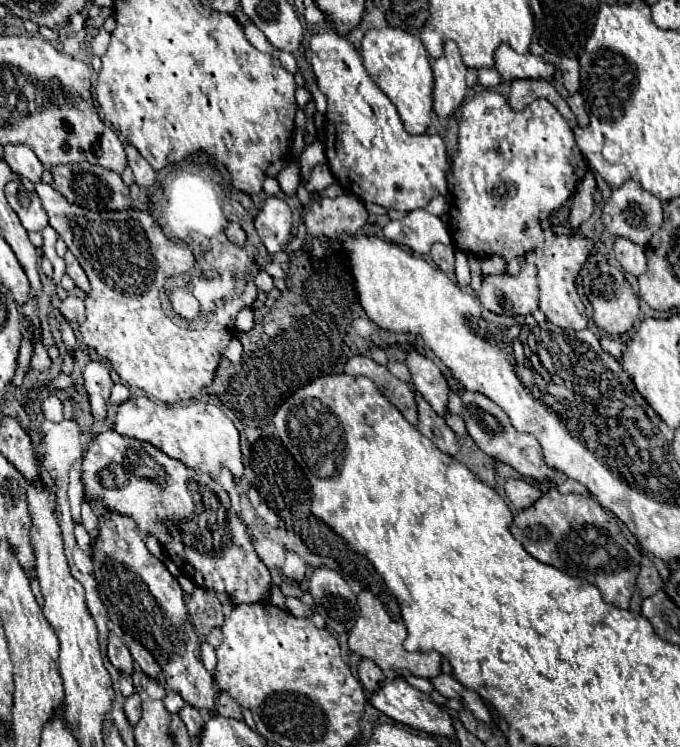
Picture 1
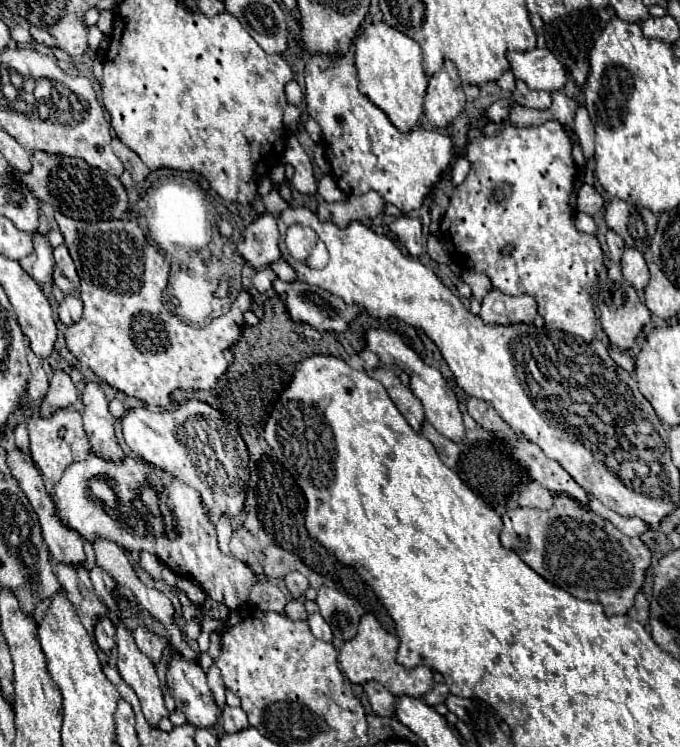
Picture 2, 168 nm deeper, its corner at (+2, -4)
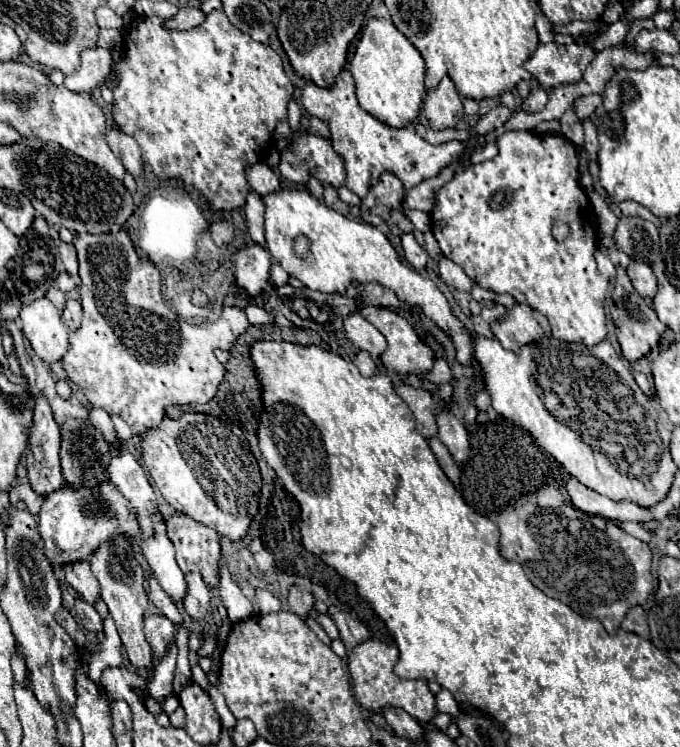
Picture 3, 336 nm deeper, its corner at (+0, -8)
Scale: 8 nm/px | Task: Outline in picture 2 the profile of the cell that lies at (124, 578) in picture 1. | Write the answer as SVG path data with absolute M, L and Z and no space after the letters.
M170 646L170 660L166 684L176 700L176 708L186 714L196 728L210 728L216 724L220 708L206 684L206 672L198 662L186 660L174 646Z

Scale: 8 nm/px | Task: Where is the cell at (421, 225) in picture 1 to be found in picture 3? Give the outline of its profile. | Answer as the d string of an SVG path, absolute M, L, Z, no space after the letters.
M404 234L404 236L402 236L402 248L404 248L404 252L406 252L406 260L408 260L408 264L410 264L414 270L422 272L424 266L426 266L428 254L424 252L422 246L418 246L418 242L414 240L412 234Z

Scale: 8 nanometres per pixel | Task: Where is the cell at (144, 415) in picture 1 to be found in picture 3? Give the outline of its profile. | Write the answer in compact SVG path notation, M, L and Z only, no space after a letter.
M188 412L182 414L178 420L164 418L158 428L146 432L146 438L140 438L140 446L144 448L144 464L168 504L172 504L178 512L188 514L196 522L216 530L222 538L228 538L230 542L240 542L246 536L248 526L258 512L262 476L258 462L250 452L248 440L236 424L222 422L216 416Z

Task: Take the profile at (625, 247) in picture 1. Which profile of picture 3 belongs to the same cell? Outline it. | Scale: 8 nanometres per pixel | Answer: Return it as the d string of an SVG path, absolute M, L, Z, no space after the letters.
M632 262L628 266L628 276L630 276L636 292L642 298L654 298L654 294L656 294L656 276L654 276L654 272L648 264Z

